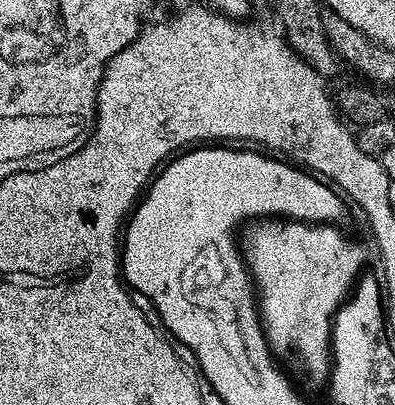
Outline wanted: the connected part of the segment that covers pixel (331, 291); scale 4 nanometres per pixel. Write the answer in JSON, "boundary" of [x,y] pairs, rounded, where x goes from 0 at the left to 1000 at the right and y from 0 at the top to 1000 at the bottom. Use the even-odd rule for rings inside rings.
{"boundary":[[[668,541],[630,553],[613,575],[613,632],[653,716],[653,770],[678,859],[711,894],[734,889],[742,872],[749,879],[752,916],[800,946],[818,938],[835,909],[843,780],[889,726],[922,635],[911,607],[878,595],[848,565],[841,556],[777,546]]]}

